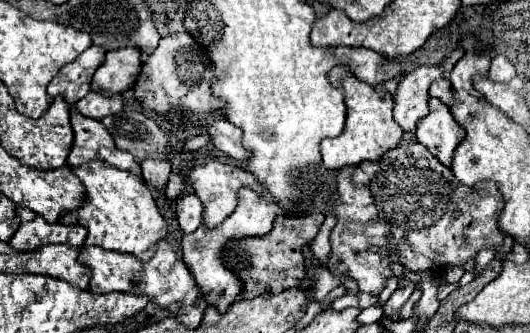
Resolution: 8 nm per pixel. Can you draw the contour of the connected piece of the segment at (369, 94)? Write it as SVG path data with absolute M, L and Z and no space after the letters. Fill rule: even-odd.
M334 66L332 72L342 74L344 88L344 104L346 104L346 124L342 136L326 138L320 144L324 166L330 170L340 170L344 166L356 166L364 160L380 160L390 148L398 146L402 140L402 130L392 118L394 98L390 92L376 92L370 84L358 80L346 66Z

